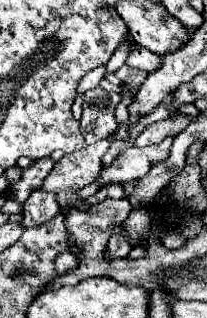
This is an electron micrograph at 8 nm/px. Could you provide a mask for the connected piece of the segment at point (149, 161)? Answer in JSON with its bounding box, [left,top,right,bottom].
[97,138,171,186]

